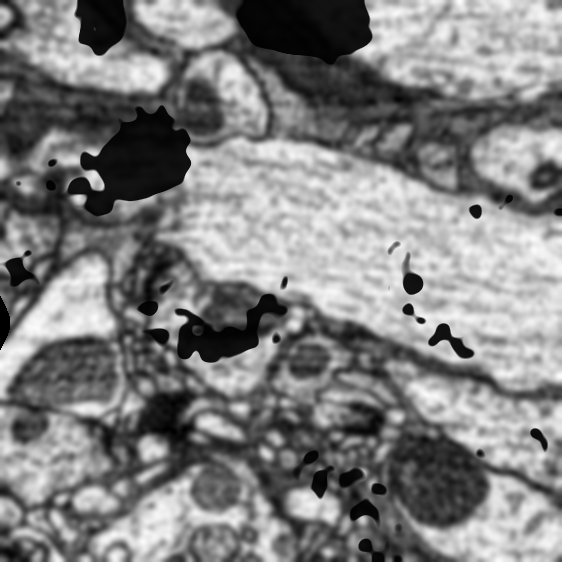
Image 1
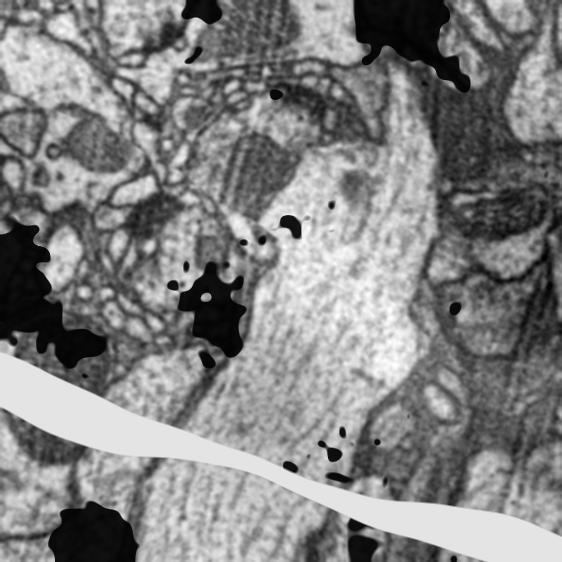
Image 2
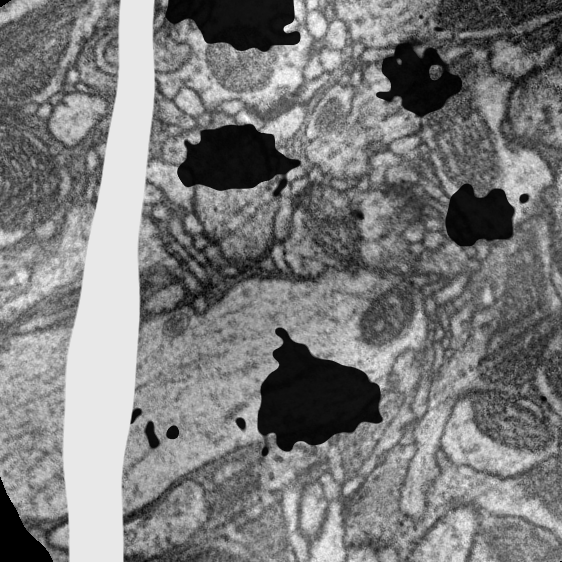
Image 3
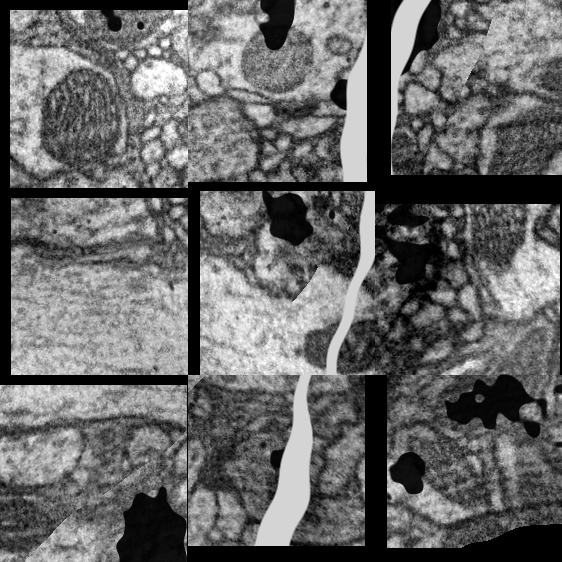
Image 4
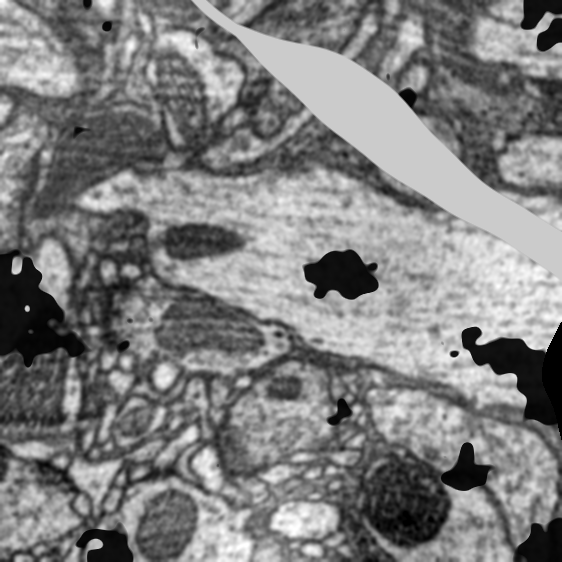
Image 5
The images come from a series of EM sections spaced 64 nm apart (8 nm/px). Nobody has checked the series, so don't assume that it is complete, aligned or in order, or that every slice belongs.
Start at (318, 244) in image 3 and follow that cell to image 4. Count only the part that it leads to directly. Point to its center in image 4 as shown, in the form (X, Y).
(381, 260)

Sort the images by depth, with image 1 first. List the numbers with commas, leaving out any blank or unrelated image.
1, 2, 5, 4, 3

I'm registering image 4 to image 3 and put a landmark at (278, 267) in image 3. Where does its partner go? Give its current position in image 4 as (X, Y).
(244, 267)

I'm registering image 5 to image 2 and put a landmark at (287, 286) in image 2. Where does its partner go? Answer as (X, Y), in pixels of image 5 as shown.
(308, 322)

